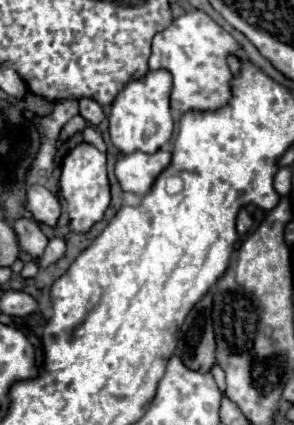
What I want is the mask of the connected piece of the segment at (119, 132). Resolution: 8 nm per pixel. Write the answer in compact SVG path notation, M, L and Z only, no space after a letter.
M167 70L147 72L145 78L129 82L111 106L109 114L109 138L121 154L133 154L137 150L153 154L157 152L173 132L173 116L169 110L171 74Z

